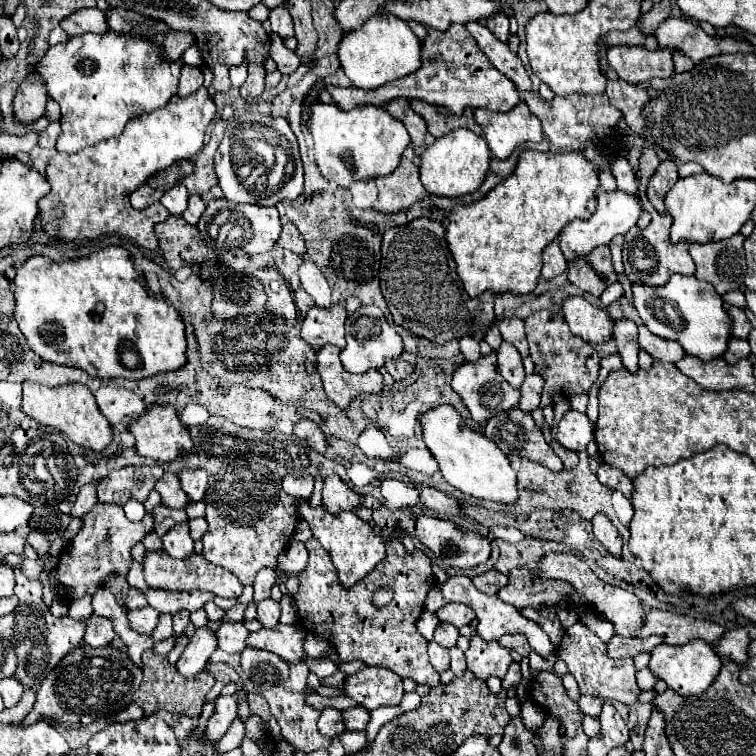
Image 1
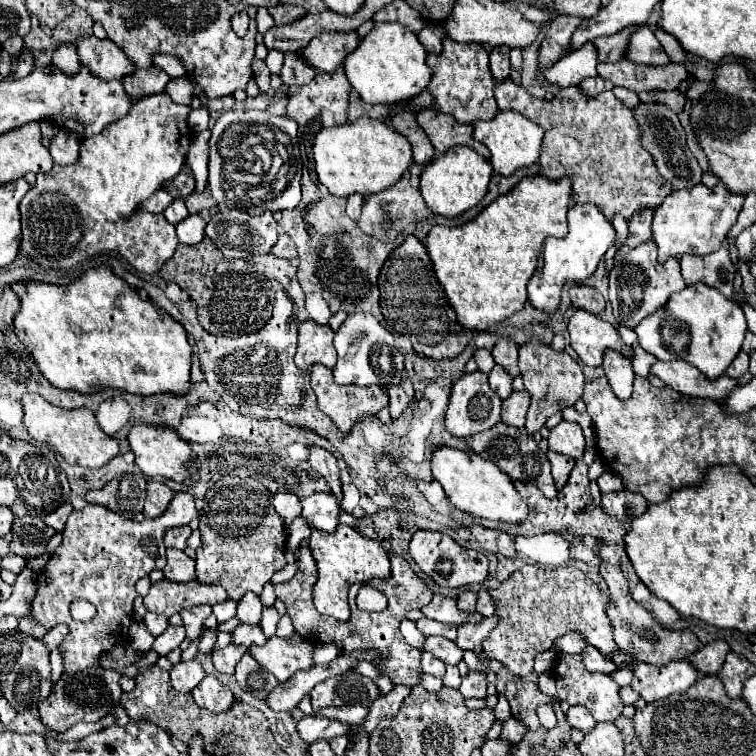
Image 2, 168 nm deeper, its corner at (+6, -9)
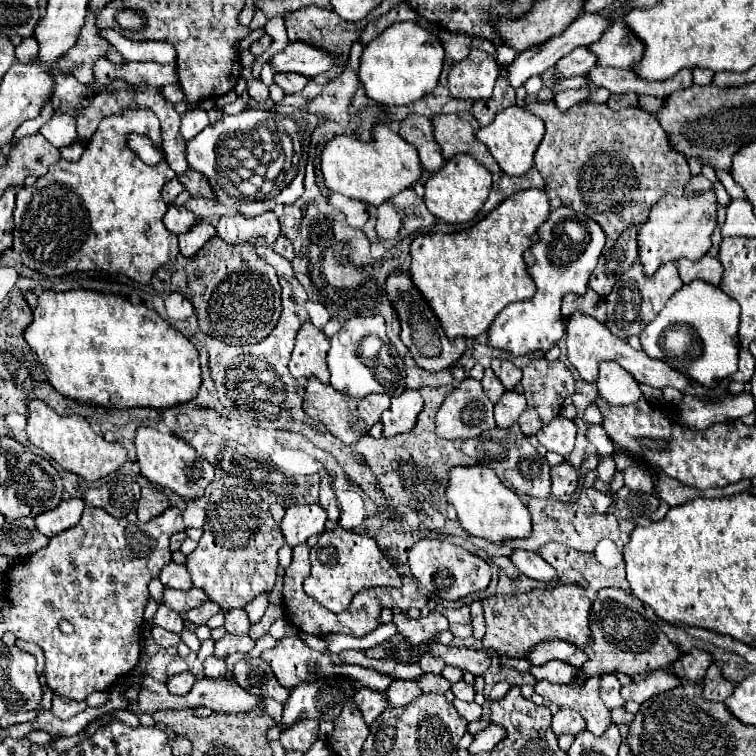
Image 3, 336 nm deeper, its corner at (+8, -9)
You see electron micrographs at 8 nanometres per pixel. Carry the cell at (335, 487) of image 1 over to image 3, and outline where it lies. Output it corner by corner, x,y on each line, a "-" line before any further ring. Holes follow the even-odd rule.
292,504
280,524
288,546
298,546
310,536
322,534
328,512
320,504

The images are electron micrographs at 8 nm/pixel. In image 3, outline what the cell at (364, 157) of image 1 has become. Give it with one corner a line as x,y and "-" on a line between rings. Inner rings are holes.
376,124
372,126
372,140
364,142
354,134
342,134
332,138
320,158
320,170
328,190
338,192
348,198
356,198
364,204
380,206
390,196
398,194
404,188
410,188
422,174
418,152
412,144
404,142
400,134
394,134
390,128

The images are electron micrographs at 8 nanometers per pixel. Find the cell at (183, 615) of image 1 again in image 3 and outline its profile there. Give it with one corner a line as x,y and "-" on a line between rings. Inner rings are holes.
158,626
152,628
152,638
160,648
170,648
170,646
178,646
180,644
180,634
174,634
174,632
158,628

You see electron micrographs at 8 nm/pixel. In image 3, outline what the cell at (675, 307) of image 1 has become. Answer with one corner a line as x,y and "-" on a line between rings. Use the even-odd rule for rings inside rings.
690,282
680,288
666,308
646,326
640,334
642,350
686,374
690,380
712,388
722,378
736,372
740,342
740,304
728,298
718,286
708,286
706,282

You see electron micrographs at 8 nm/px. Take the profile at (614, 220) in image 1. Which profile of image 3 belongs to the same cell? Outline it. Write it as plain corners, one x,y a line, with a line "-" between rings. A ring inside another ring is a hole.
556,208
548,222
540,226
540,242
532,246
536,256
536,266
528,268
536,282
536,294
526,302
510,304
510,312
502,310
488,328
488,344
500,350
510,350
512,354
548,352
564,336
564,320
560,314
560,302
564,294
584,294
588,288
588,278
596,268
596,262
604,250
606,234
598,222
580,218
572,208

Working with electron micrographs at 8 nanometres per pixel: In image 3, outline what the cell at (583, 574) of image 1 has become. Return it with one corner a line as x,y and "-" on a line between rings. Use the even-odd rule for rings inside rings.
556,584
548,588
534,588
522,594
494,594
482,598
486,634
482,646
498,656
524,658
536,644
544,640
566,640
578,648
590,642
590,610
592,600
578,584

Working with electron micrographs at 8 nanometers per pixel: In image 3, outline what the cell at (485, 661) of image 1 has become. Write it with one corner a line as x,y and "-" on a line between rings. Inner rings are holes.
464,680
456,682
456,684
452,686
452,690
454,690
456,698
460,698
460,700
466,700
466,702
472,702
472,700
474,700
474,686
472,686
472,684
466,684

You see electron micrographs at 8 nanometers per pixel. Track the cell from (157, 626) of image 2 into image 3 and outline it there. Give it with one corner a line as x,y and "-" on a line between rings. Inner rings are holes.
158,606
156,614
154,614
154,626
160,626
160,628
166,628
170,632
182,632
184,630
184,618
182,614
170,610
168,606

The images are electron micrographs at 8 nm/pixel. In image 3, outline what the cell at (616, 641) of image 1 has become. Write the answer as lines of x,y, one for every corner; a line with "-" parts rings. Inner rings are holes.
552,640
552,642
542,642
540,646
536,646
532,650
532,654
528,656
528,660
534,666
546,664
550,660
562,660
562,662
568,662
568,664
580,668
586,662
586,654
578,646
572,646
564,640

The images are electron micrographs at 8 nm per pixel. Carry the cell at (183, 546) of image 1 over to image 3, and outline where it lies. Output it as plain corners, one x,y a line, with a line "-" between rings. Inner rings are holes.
170,562
170,564
164,566
164,570
160,572
160,582
166,588
176,588
176,590
192,588
192,580
190,580
190,574
188,574
186,566
176,564
176,562

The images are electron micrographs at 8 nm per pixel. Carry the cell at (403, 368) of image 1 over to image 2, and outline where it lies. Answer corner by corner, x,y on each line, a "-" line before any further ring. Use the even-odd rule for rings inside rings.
404,380
398,386
390,386
388,388
388,396
390,396
390,406
388,406
390,408
390,416
392,416
392,420
396,420
408,408
408,404
414,400
412,382

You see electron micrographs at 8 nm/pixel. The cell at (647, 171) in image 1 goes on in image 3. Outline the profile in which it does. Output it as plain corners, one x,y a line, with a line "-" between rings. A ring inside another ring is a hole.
554,100
526,102
522,108
536,114
546,124
546,134
534,154
534,164
542,174
548,190
552,190
564,206
580,214
588,214
592,220
596,220
608,238
616,240
626,226
644,224
648,220
650,208
664,194
684,194
684,184
690,178
688,162
682,154
672,152
672,146
668,146
668,138
656,116
638,108
612,110
608,104
594,102
576,104
566,112
560,112

